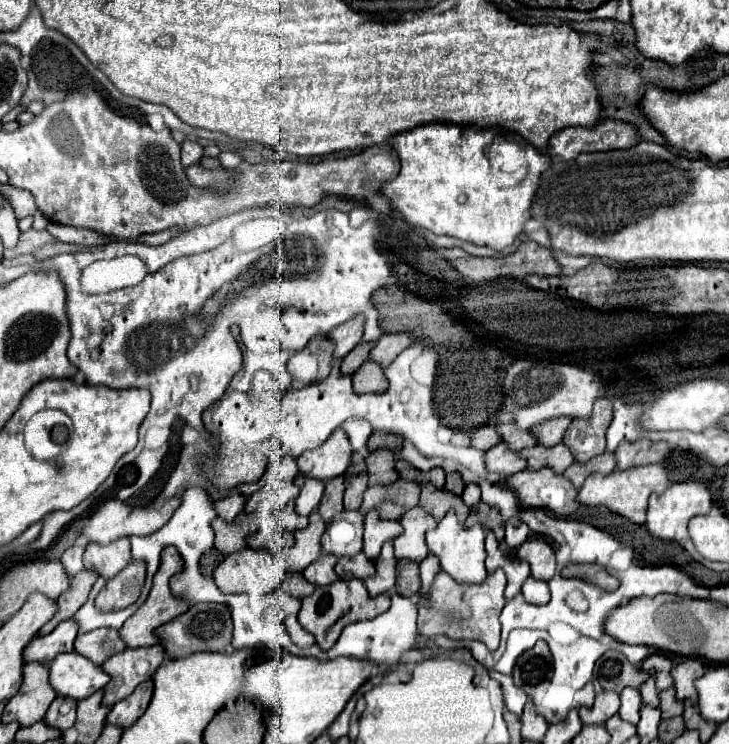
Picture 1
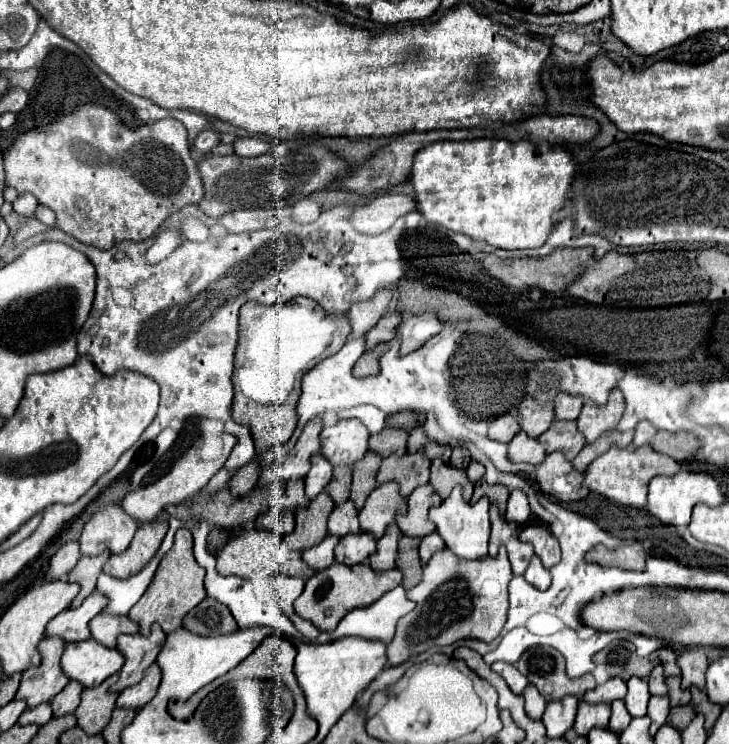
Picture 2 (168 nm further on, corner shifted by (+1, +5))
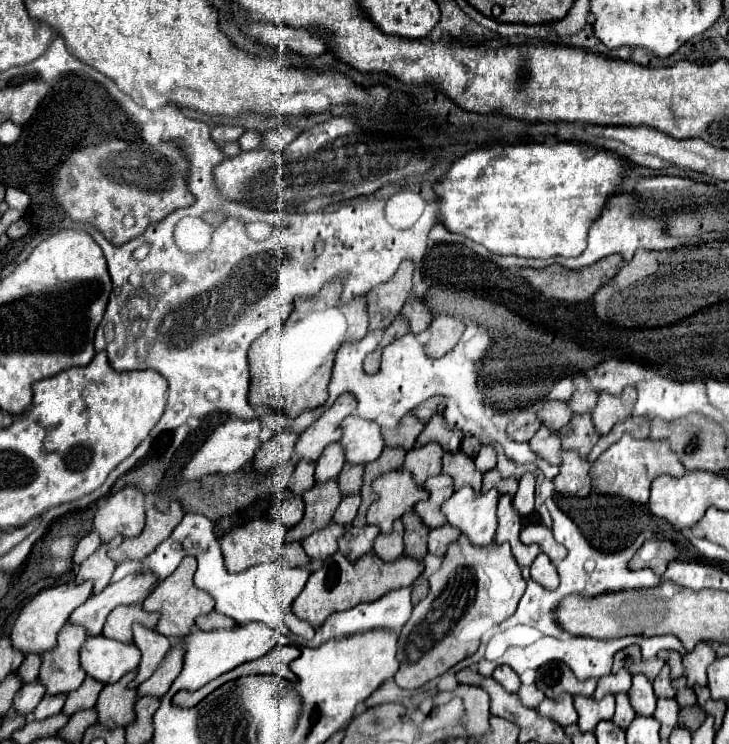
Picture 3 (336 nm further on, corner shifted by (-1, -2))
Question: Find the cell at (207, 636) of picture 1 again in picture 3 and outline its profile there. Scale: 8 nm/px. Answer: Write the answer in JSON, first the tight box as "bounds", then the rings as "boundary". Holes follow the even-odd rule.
{"bounds":[195,611,237,631],"boundary":[[[211,611],[207,615],[201,615],[197,617],[195,625],[201,629],[201,631],[215,631],[215,629],[233,629],[237,623],[217,611]]]}

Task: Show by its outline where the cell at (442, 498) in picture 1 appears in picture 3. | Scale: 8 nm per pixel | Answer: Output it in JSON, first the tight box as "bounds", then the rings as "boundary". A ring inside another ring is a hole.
{"bounds":[443,453,483,493],"boundary":[[[445,453],[443,455],[443,471],[453,479],[453,489],[461,489],[463,485],[473,487],[475,493],[481,491],[481,477],[483,473],[475,471],[473,459],[463,453]]]}

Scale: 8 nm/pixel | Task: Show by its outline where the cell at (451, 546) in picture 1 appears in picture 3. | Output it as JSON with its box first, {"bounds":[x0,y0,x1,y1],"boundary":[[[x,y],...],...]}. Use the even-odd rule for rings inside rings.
{"bounds":[441,487,499,547],"boundary":[[[471,487],[455,491],[441,507],[447,523],[465,535],[471,545],[487,547],[495,539],[497,529],[497,501],[499,493],[491,489],[489,493],[473,493]]]}

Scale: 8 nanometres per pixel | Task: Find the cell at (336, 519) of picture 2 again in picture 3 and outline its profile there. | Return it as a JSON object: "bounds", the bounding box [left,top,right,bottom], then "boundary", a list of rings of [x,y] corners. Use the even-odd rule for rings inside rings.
{"bounds":[333,493,361,527],"boundary":[[[355,493],[355,495],[349,495],[349,497],[343,497],[343,501],[341,501],[339,509],[335,511],[335,517],[333,517],[333,521],[335,521],[337,525],[341,525],[341,527],[349,527],[349,525],[351,525],[351,521],[355,519],[355,515],[357,515],[359,503],[361,503],[361,497],[359,497],[359,493]]]}

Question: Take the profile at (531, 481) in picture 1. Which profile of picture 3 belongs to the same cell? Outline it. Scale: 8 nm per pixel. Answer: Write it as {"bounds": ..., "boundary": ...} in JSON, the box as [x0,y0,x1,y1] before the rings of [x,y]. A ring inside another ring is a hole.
{"bounds":[553,451,591,497],"boundary":[[[563,451],[561,453],[561,465],[559,473],[553,479],[555,489],[561,495],[569,497],[587,497],[591,491],[591,481],[589,481],[589,463],[587,459],[581,459],[579,453],[575,451]]]}

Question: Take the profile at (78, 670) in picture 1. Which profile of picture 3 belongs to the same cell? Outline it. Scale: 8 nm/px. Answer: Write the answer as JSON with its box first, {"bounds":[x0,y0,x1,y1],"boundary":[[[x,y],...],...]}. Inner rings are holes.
{"bounds":[81,635,139,683],"boundary":[[[103,635],[87,637],[81,647],[81,667],[95,681],[117,683],[125,673],[137,669],[139,651],[133,643],[111,641]]]}

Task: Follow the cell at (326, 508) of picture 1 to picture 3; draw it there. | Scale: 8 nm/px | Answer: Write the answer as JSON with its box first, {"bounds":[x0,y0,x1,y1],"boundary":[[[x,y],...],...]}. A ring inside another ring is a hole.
{"bounds":[337,465,363,495],"boundary":[[[347,465],[343,467],[343,471],[337,477],[337,485],[341,489],[341,495],[353,495],[361,489],[361,477],[363,477],[363,467],[361,465]]]}

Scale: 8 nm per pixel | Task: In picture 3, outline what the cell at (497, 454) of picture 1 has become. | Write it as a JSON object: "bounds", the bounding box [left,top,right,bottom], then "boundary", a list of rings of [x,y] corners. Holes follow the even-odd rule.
{"bounds":[529,427,561,465],"boundary":[[[541,427],[533,435],[533,439],[529,441],[529,447],[541,459],[551,461],[551,465],[559,465],[561,463],[561,457],[559,457],[559,453],[561,453],[561,441],[559,441],[559,437],[557,437],[555,431],[549,431],[549,429]]]}

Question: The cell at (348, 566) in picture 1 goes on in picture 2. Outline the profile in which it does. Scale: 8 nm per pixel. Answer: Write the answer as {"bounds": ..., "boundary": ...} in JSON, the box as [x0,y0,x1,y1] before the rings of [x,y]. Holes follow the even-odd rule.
{"bounds":[335,532,375,566],"boundary":[[[369,532],[345,534],[335,546],[335,560],[347,566],[355,566],[367,562],[373,550],[375,550],[375,538]]]}

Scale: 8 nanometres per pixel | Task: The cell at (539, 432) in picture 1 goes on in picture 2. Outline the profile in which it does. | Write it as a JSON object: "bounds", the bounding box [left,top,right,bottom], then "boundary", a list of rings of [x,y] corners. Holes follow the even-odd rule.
{"bounds":[555,394,583,420],"boundary":[[[557,394],[555,396],[555,418],[559,420],[575,420],[577,414],[581,412],[583,406],[583,398],[581,396],[571,396],[571,394]]]}

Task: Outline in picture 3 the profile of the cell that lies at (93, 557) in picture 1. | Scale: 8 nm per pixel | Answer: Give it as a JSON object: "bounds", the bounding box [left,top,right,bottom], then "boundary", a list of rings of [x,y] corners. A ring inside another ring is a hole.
{"bounds":[93,487,145,543],"boundary":[[[125,487],[115,495],[111,495],[109,499],[101,501],[93,519],[93,531],[101,537],[101,543],[107,543],[117,535],[121,535],[123,539],[137,537],[143,531],[143,527],[145,527],[145,501],[143,493],[137,487]]]}

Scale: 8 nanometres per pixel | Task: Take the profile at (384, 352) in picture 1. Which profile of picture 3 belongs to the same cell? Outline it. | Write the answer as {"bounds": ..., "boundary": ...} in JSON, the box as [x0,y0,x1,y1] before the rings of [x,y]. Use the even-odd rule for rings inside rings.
{"bounds":[423,315,465,357],"boundary":[[[437,315],[431,325],[427,327],[429,339],[423,345],[425,355],[427,357],[441,357],[445,355],[461,337],[465,329],[465,323],[457,317],[449,317],[449,315]]]}

